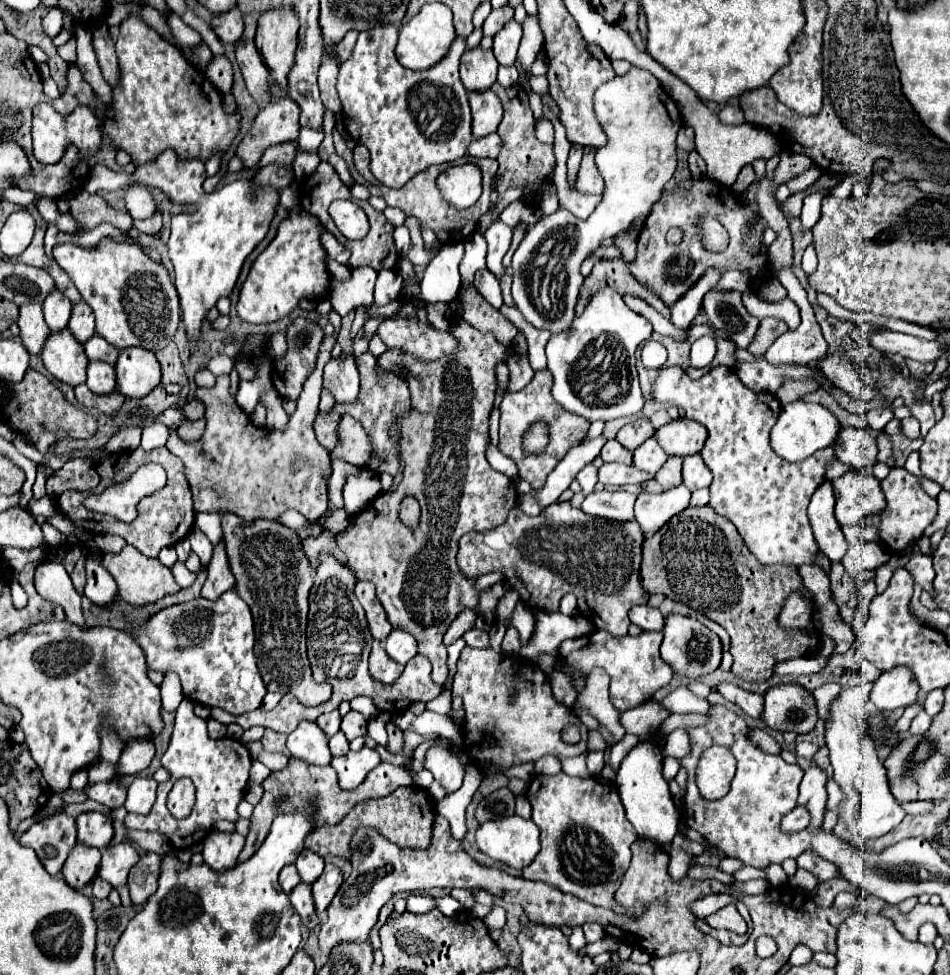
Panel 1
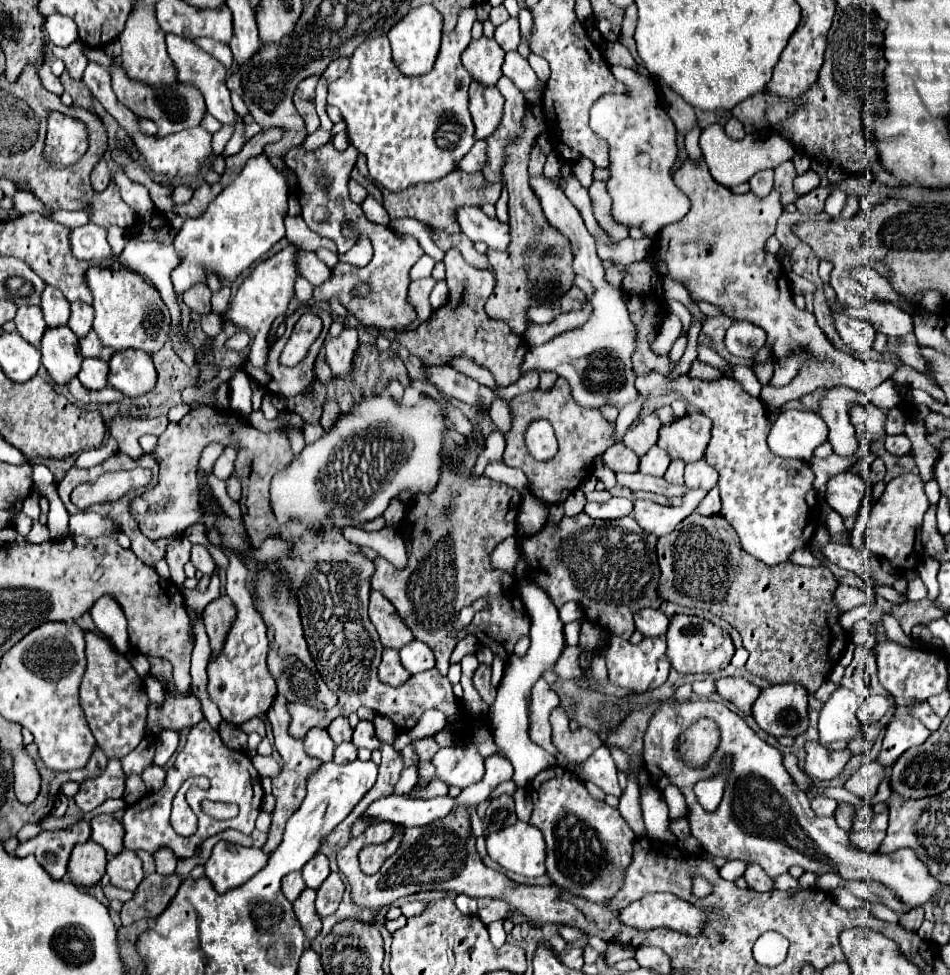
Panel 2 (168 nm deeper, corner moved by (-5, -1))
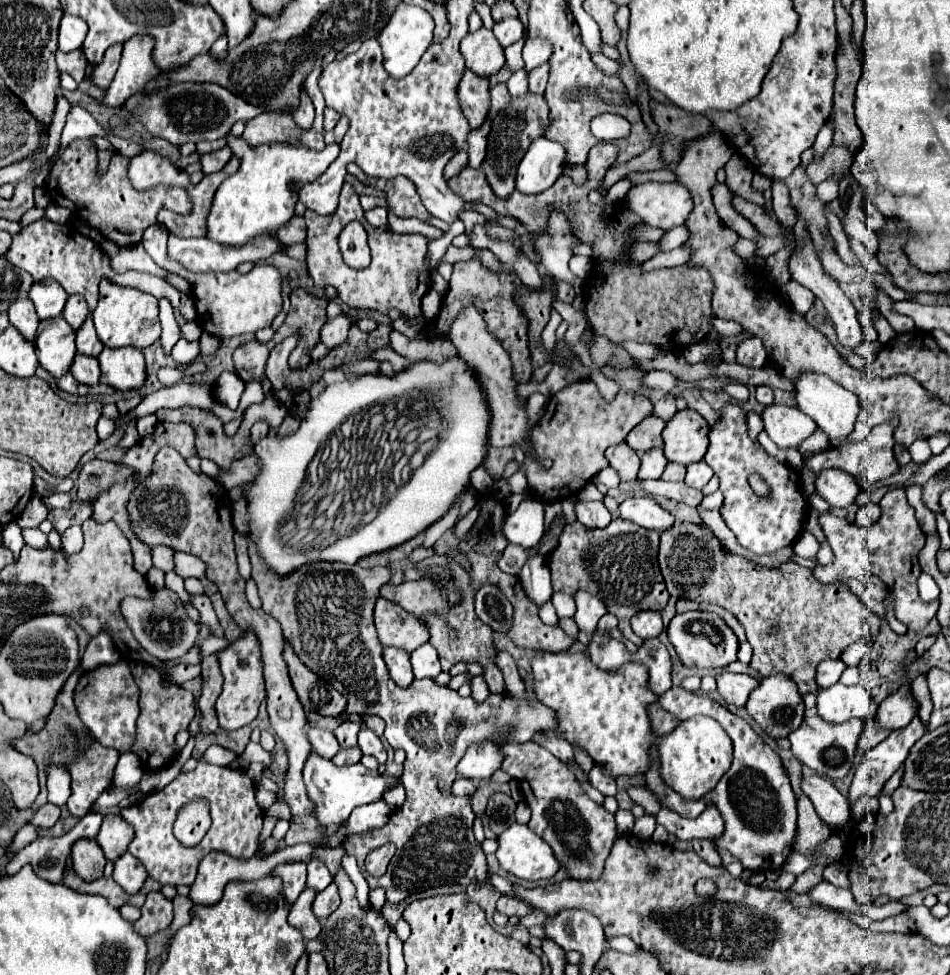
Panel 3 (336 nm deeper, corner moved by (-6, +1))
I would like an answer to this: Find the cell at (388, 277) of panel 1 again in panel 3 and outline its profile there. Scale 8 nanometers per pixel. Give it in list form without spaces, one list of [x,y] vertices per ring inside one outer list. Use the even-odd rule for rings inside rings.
[[[336,316],[336,318],[328,318],[328,322],[322,326],[320,330],[320,340],[328,346],[328,348],[334,348],[334,346],[340,346],[344,340],[346,340],[346,334],[350,330],[350,320],[346,316]]]

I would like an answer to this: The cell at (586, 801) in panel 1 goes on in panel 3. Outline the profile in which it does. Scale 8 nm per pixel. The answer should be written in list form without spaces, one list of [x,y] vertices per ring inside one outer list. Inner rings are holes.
[[[510,742],[502,750],[502,770],[520,782],[520,790],[532,810],[532,820],[528,824],[530,830],[536,832],[538,822],[546,822],[542,838],[550,844],[556,858],[566,866],[570,876],[582,880],[598,878],[616,838],[614,816],[590,800],[582,786],[578,786],[576,774],[536,742]]]

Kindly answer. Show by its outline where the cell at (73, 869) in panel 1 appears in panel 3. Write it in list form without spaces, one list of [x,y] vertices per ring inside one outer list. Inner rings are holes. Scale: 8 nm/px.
[[[96,840],[74,842],[70,856],[72,856],[72,868],[80,878],[84,878],[86,882],[102,878],[106,858]]]

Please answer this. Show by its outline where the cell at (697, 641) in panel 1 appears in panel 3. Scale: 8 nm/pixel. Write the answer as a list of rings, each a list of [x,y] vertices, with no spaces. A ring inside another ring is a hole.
[[[684,612],[676,614],[668,624],[668,638],[674,644],[680,660],[688,668],[726,668],[736,660],[738,652],[738,638],[736,634],[726,626],[726,622],[714,614],[714,612]],[[726,664],[726,666],[716,666]]]

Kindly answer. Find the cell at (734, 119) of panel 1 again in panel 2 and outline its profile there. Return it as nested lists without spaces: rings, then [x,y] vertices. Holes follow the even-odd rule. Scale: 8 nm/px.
[[[731,116],[725,125],[725,131],[728,136],[731,136],[733,140],[741,140],[745,137],[745,130],[741,122],[735,117]]]

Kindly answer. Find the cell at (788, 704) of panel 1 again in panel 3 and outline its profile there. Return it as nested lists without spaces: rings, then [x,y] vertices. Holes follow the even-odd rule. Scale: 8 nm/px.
[[[782,674],[776,676],[768,676],[764,678],[750,694],[748,704],[746,704],[748,714],[756,720],[756,724],[760,724],[760,728],[770,736],[770,738],[786,738],[790,732],[794,732],[802,720],[804,720],[804,702],[802,702],[802,694],[798,692],[796,684],[792,678],[786,678]]]

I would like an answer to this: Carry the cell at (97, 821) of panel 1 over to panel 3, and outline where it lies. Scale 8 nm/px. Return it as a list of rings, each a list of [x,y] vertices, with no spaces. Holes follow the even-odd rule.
[[[106,814],[102,828],[96,836],[108,860],[116,860],[118,856],[122,856],[128,850],[132,838],[134,838],[134,830],[120,814]]]

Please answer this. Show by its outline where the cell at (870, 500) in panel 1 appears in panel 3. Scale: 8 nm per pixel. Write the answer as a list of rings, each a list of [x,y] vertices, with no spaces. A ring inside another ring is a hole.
[[[828,468],[822,470],[816,476],[816,494],[820,498],[824,498],[832,508],[842,508],[848,506],[856,500],[856,496],[860,494],[860,486],[854,480],[854,476],[850,476],[844,470],[836,470],[836,468]]]

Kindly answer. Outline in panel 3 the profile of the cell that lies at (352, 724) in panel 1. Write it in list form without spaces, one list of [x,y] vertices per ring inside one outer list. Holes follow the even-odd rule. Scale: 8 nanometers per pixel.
[[[362,728],[362,730],[360,730],[358,746],[360,746],[362,754],[370,754],[370,756],[374,756],[380,764],[386,762],[386,750],[384,750],[380,738],[378,738],[372,730],[368,730],[368,728]]]

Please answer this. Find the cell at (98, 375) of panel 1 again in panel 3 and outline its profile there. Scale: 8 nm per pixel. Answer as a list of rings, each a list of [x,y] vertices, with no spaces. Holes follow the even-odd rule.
[[[76,354],[74,358],[74,364],[70,368],[70,374],[80,382],[80,384],[98,384],[98,378],[100,378],[100,366],[98,366],[98,360],[92,358],[92,356],[82,356],[82,354]]]

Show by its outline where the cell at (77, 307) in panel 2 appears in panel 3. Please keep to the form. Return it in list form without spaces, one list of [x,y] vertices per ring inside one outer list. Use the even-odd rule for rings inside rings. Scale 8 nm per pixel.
[[[72,294],[72,296],[68,296],[68,302],[66,302],[64,310],[62,310],[62,318],[64,318],[74,330],[78,330],[78,328],[82,326],[82,322],[86,320],[88,312],[90,312],[90,310],[88,310],[88,304],[86,304],[84,296]]]

